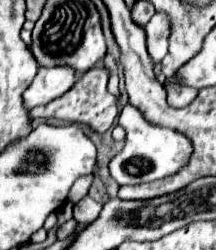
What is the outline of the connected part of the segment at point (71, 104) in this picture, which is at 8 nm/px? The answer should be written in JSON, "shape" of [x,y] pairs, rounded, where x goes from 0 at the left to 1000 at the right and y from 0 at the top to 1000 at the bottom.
{"shape":[[[449,260],[431,276],[412,276],[403,292],[384,292],[347,340],[292,372],[273,396],[245,396],[236,412],[218,420],[190,420],[190,428],[162,428],[144,436],[144,476],[218,476],[218,468],[255,468],[255,476],[292,476],[292,484],[319,484],[319,492],[403,492],[431,524],[449,532],[486,532],[495,516],[514,516],[532,468],[551,460],[551,436],[542,436],[542,380],[505,372],[495,356],[495,324],[505,324],[505,276],[486,276],[477,260]]]}

